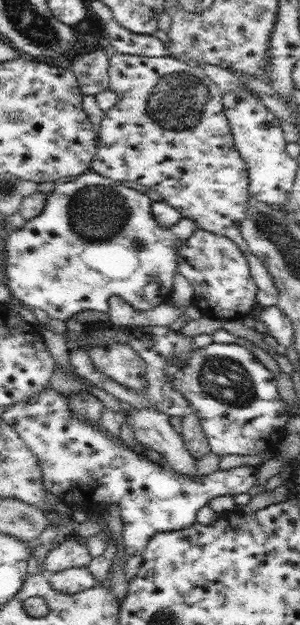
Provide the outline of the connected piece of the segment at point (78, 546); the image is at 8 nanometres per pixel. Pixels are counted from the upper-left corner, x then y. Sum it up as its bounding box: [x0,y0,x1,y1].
[41,538,92,575]

